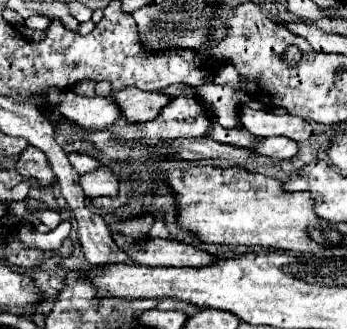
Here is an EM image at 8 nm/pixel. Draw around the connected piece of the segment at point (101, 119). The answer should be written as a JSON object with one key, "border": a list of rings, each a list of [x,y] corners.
{"border":[[[48,91],[50,105],[56,107],[64,117],[82,125],[84,129],[98,131],[114,125],[120,117],[120,105],[110,97],[80,97],[72,91]]]}

